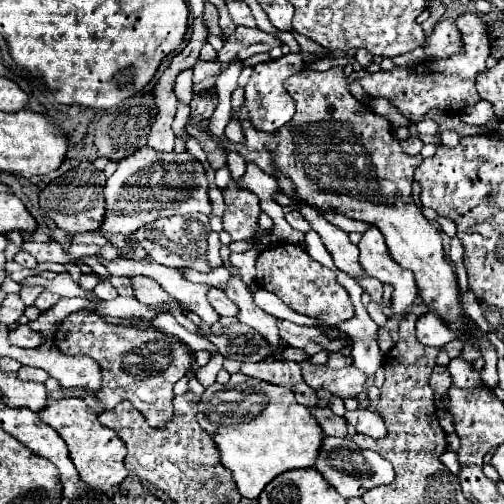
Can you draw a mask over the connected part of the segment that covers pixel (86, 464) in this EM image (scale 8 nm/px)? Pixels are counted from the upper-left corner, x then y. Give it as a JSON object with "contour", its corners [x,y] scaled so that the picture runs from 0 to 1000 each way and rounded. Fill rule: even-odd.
{"contour":[[[135,788],[119,796],[99,796],[99,804],[83,812],[75,823],[127,871],[139,895],[139,911],[155,931],[159,950],[175,966],[194,974],[214,974],[226,962],[238,962],[238,954],[254,942],[254,931],[246,927],[246,903],[250,903],[246,879],[222,851],[194,839],[194,823],[167,800],[167,792]]]}

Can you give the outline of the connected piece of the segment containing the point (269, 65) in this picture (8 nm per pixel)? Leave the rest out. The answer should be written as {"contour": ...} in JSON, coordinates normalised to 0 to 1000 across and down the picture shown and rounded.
{"contour":[[[571,105],[571,109],[560,109],[556,117],[536,117],[528,125],[512,125],[504,129],[504,141],[500,141],[500,153],[492,161],[492,169],[484,173],[484,192],[488,192],[488,212],[496,216],[496,236],[500,244],[520,256],[520,260],[548,260],[556,256],[563,244],[571,244],[583,228],[583,196],[575,188],[567,188],[567,177],[563,177],[563,161],[583,149],[583,145],[595,145],[603,137],[611,137],[611,125],[619,121],[631,121],[639,117],[635,109],[627,105]]]}

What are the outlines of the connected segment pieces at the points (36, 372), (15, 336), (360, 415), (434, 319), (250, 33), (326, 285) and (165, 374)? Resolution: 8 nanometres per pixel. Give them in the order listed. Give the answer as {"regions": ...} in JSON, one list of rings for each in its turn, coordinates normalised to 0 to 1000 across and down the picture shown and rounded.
{"regions":[[[[40,728],[36,748],[40,748],[40,752],[52,752],[52,756],[63,752],[63,756],[87,760],[87,756],[95,752],[95,740],[91,740],[87,732],[71,732],[71,728]]],[[[40,645],[40,649],[20,657],[16,677],[20,677],[20,685],[63,692],[63,688],[75,688],[83,681],[83,669],[71,657],[63,657],[56,645]]],[[[706,812],[706,815],[687,815],[687,835],[710,855],[710,859],[722,859],[722,863],[734,863],[742,871],[754,871],[766,863],[766,847],[762,847],[762,835],[758,835],[758,823],[750,823],[746,815],[738,812]]],[[[849,617],[849,621],[841,621],[841,625],[829,633],[829,641],[825,641],[825,669],[829,669],[829,677],[841,681],[841,685],[853,685],[853,688],[869,688],[869,692],[873,692],[873,688],[881,688],[889,677],[905,673],[909,665],[905,665],[901,657],[893,657],[865,621]]],[[[472,50],[468,62],[452,73],[448,89],[433,101],[433,117],[440,121],[440,137],[444,137],[452,129],[452,121],[464,113],[484,121],[508,105],[528,105],[548,89],[560,89],[560,81],[540,73],[536,65]]],[[[544,482],[512,506],[508,562],[552,585],[575,613],[623,629],[647,645],[675,645],[702,629],[702,605],[690,577],[667,558],[663,538],[623,518],[607,494],[579,482]]],[[[151,617],[123,637],[111,661],[111,688],[135,708],[171,704],[198,724],[202,772],[187,780],[198,804],[222,812],[254,792],[290,823],[294,843],[302,847],[321,847],[337,831],[345,788],[341,768],[369,744],[381,720],[381,700],[365,677],[313,653],[222,645],[206,629],[175,617]]]]}

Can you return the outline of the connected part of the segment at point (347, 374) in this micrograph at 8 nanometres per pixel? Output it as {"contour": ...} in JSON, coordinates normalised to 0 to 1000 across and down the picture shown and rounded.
{"contour":[[[599,716],[595,724],[599,724],[603,756],[619,772],[643,772],[655,784],[667,784],[675,792],[687,792],[698,784],[706,788],[722,776],[726,744],[698,724],[683,728],[683,732],[643,732],[643,728],[615,724],[607,716]]]}

